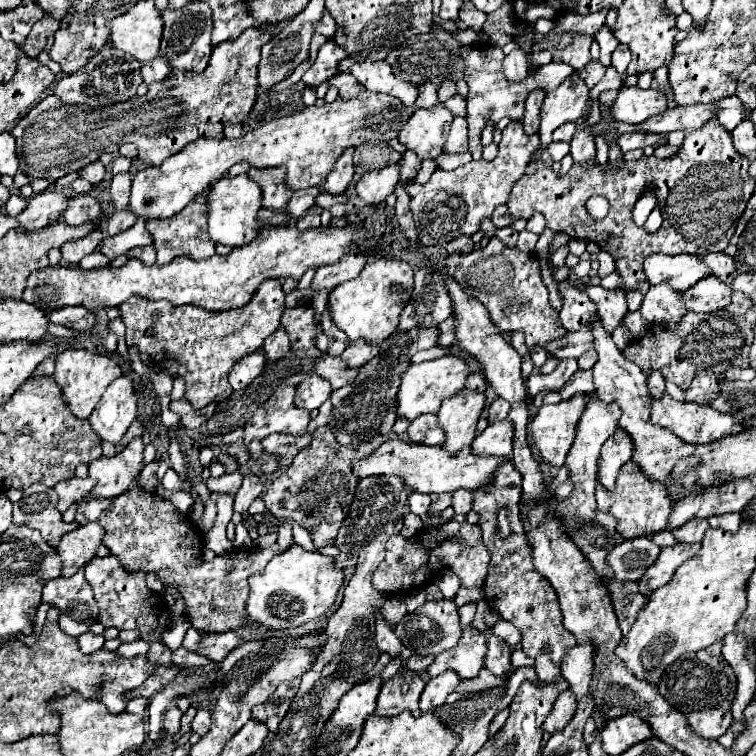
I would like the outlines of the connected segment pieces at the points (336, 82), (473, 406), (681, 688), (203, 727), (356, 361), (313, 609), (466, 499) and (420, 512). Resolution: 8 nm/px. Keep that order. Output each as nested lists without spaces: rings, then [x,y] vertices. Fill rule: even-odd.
[[[338,74],[336,78],[330,78],[328,80],[330,86],[336,86],[338,92],[340,92],[340,98],[352,98],[356,96],[358,92],[364,90],[364,86],[360,82],[356,82],[356,78],[352,74]]]
[[[466,388],[460,390],[460,394],[442,402],[438,420],[446,432],[444,446],[448,446],[448,450],[460,450],[460,446],[466,446],[474,440],[476,424],[484,406],[486,394]]]
[[[714,642],[704,650],[680,656],[672,666],[664,670],[658,682],[660,694],[682,714],[690,714],[696,710],[710,710],[710,708],[730,710],[736,694],[736,676],[734,670],[728,666],[728,662],[724,662],[720,648],[722,642]]]
[[[198,710],[192,722],[192,732],[198,732],[200,736],[204,736],[211,725],[211,713],[208,710]]]
[[[356,340],[356,342],[346,346],[346,350],[344,350],[344,354],[340,358],[352,368],[360,368],[362,364],[376,358],[376,352],[378,352],[378,346],[370,346],[364,340]]]
[[[294,544],[284,554],[274,556],[262,572],[250,578],[250,582],[250,598],[246,604],[250,618],[266,628],[290,630],[320,618],[334,604],[344,584],[344,570],[334,566],[332,556],[324,556],[318,550],[308,552]]]
[[[458,490],[456,494],[452,494],[452,508],[456,510],[456,514],[468,514],[472,510],[472,500],[474,500],[472,492]]]
[[[414,492],[414,494],[410,494],[408,500],[410,500],[412,512],[414,512],[416,516],[420,516],[422,522],[426,524],[426,522],[432,518],[432,514],[428,514],[428,512],[430,512],[430,496],[420,494],[420,492]]]

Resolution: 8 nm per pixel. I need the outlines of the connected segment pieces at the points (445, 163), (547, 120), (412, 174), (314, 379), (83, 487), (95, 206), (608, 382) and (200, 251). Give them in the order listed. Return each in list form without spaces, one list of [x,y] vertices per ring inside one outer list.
[[[464,152],[464,154],[440,154],[438,158],[436,158],[436,162],[438,162],[438,166],[440,168],[444,168],[444,170],[456,170],[458,166],[462,166],[462,164],[466,164],[466,162],[470,162],[472,160],[472,156],[470,156],[470,152]]]
[[[578,74],[566,78],[554,92],[548,92],[542,106],[542,120],[540,120],[540,150],[534,154],[532,160],[540,158],[540,152],[552,142],[552,132],[566,124],[576,122],[590,112],[590,96],[588,86]]]
[[[406,152],[406,154],[402,156],[400,166],[402,166],[402,180],[408,182],[408,180],[414,180],[414,178],[416,178],[418,170],[422,168],[422,160],[420,160],[414,152]]]
[[[310,376],[296,388],[296,406],[306,410],[320,408],[330,398],[330,382],[326,382],[320,376]]]
[[[68,478],[68,480],[62,480],[54,486],[54,490],[58,492],[58,506],[62,512],[66,512],[74,502],[80,502],[84,500],[92,488],[96,486],[96,480],[94,478]]]
[[[88,194],[70,198],[70,208],[64,212],[64,222],[70,226],[98,224],[100,218],[102,218],[102,208],[100,208],[98,200]]]
[[[594,318],[590,322],[590,326],[592,326],[592,334],[596,338],[594,348],[598,350],[598,362],[592,368],[596,396],[606,404],[616,402],[620,406],[622,416],[618,418],[618,426],[622,430],[626,430],[630,434],[632,442],[634,442],[632,460],[646,474],[646,478],[666,484],[670,474],[672,474],[672,458],[690,458],[694,454],[696,446],[688,446],[686,442],[680,442],[680,438],[676,438],[676,434],[672,434],[670,430],[664,430],[662,426],[656,426],[656,424],[650,422],[652,396],[650,396],[648,384],[646,384],[646,374],[636,364],[632,364],[624,358],[624,354],[616,348],[616,344],[608,336],[608,332],[602,328],[600,318]]]
[[[208,186],[204,192],[200,192],[184,210],[180,210],[180,214],[172,216],[172,218],[150,218],[146,220],[146,228],[148,234],[154,240],[154,248],[158,254],[158,264],[168,264],[178,256],[192,256],[194,260],[204,260],[210,258],[216,250],[216,242],[210,240],[208,236],[208,192],[212,190],[212,186]]]

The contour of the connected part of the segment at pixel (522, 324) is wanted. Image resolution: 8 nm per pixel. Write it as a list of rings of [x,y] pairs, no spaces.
[[[492,236],[486,248],[474,248],[468,254],[448,254],[446,272],[464,288],[482,288],[476,298],[488,310],[490,320],[502,332],[522,330],[530,350],[536,344],[544,346],[566,334],[566,330],[560,326],[558,312],[548,302],[548,290],[540,278],[540,262],[534,258],[534,254],[508,248],[496,236]]]

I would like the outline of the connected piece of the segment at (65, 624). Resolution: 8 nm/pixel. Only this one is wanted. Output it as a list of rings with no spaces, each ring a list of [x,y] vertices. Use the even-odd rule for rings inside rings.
[[[78,570],[72,578],[56,578],[46,582],[42,602],[60,608],[60,628],[68,636],[80,636],[98,622],[98,604],[92,596],[92,588],[84,578],[84,570]]]

